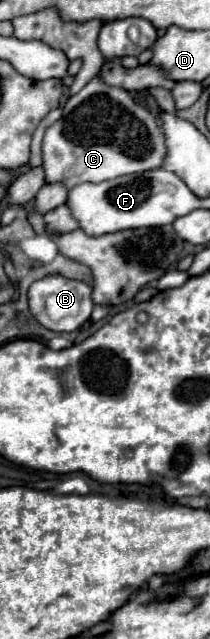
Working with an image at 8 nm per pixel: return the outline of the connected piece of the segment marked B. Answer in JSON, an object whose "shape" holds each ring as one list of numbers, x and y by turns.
{"shape":[[47,275,43,279,37,279,29,287,29,311,31,315,47,329,55,333,69,333,79,327,83,327,85,321,89,321,93,311,93,299,91,299,91,287,83,281,69,279,63,275]]}

